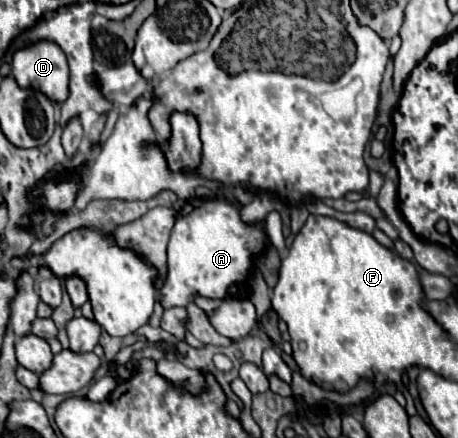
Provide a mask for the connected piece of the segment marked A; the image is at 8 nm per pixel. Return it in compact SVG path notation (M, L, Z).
M189 199L181 211L177 213L177 221L175 227L171 231L171 239L169 239L169 271L167 271L167 281L161 289L161 303L165 309L169 307L181 307L187 305L195 293L209 297L209 299L223 299L227 297L227 287L233 283L243 283L249 275L253 257L265 247L267 243L267 235L265 235L265 227L263 223L257 225L245 225L239 219L239 211L229 205L223 199Z

